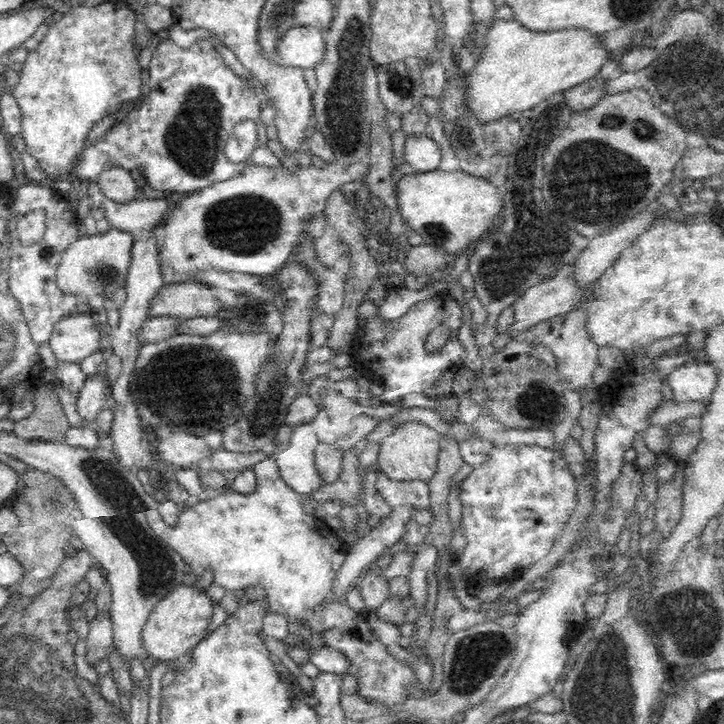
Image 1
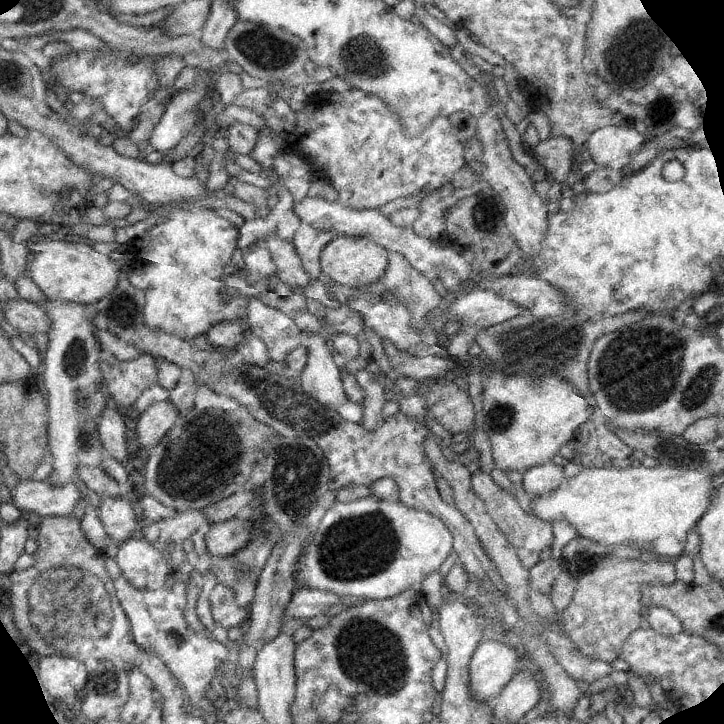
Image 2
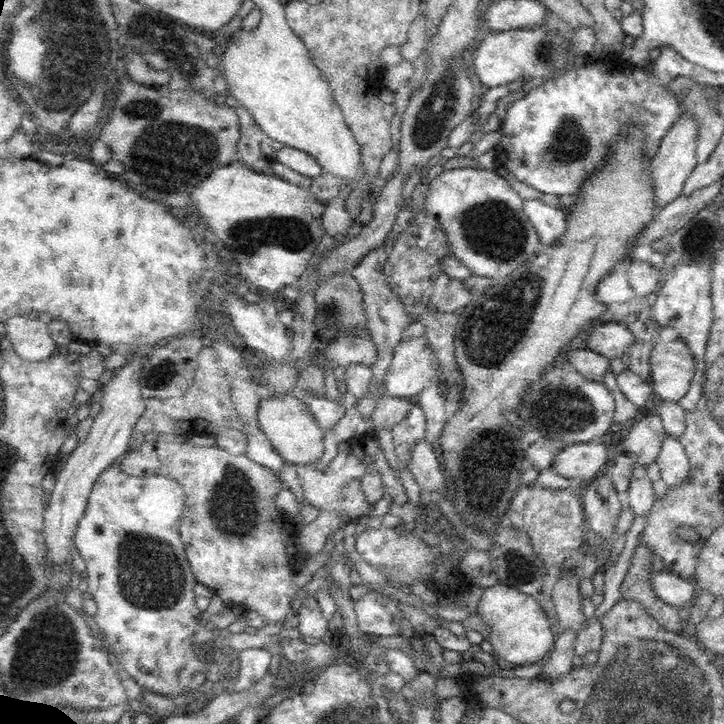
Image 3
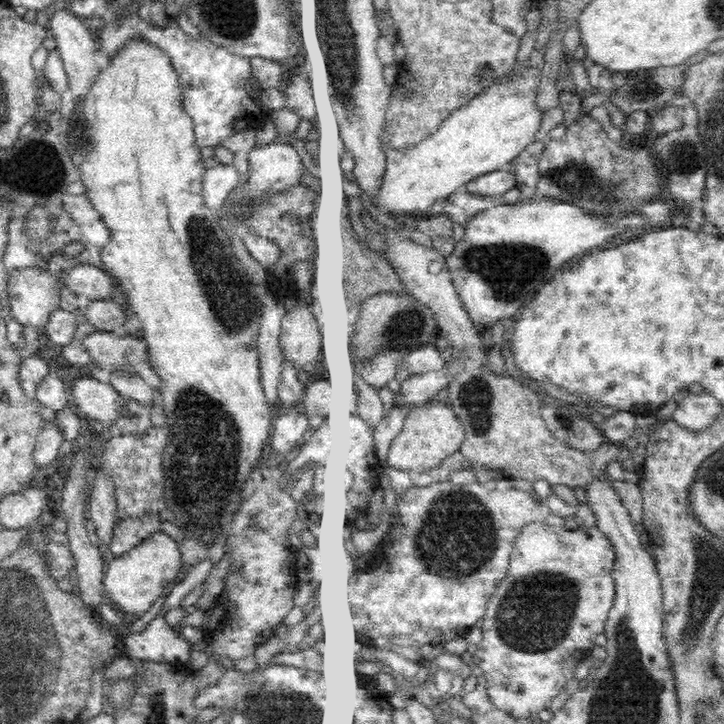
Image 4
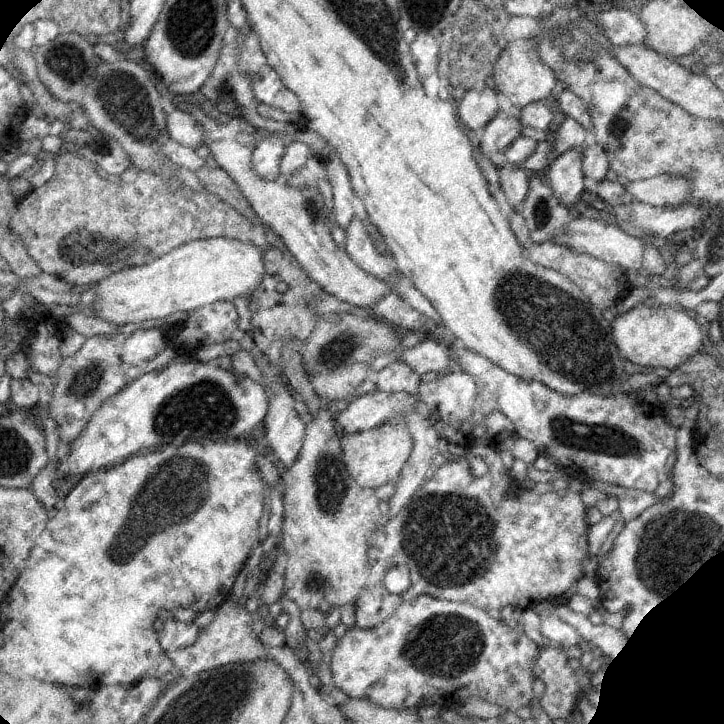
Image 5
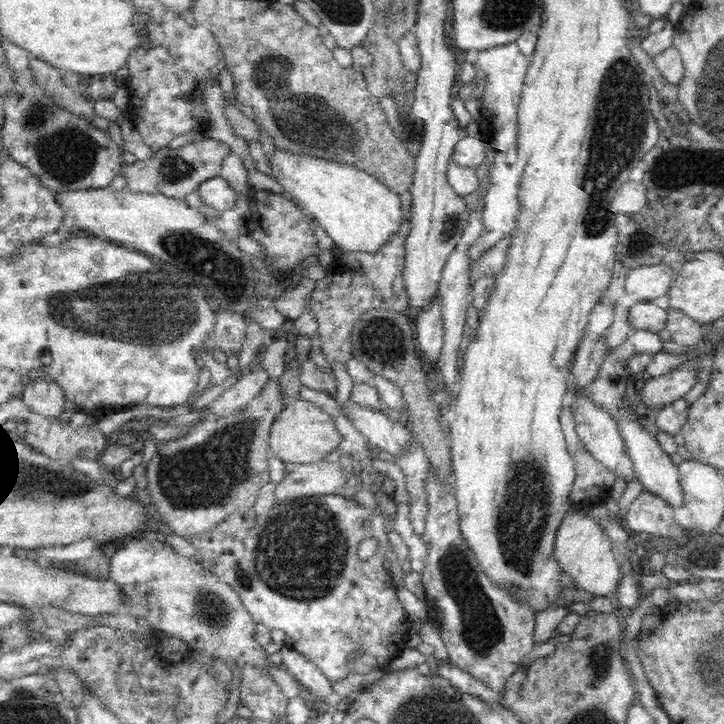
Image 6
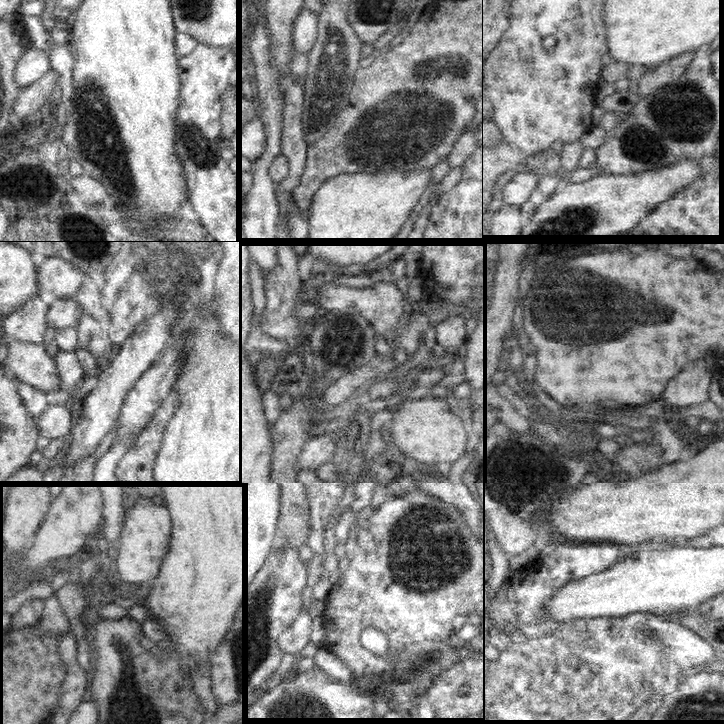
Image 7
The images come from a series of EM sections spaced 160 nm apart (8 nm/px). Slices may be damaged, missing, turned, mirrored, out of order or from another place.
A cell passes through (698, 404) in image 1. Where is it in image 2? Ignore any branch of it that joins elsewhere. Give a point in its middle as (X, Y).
(553, 154)

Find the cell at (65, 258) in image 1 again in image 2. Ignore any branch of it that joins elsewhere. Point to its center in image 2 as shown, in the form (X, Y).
(226, 612)

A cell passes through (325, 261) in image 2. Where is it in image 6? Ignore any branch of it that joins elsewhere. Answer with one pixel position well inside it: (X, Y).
(304, 434)

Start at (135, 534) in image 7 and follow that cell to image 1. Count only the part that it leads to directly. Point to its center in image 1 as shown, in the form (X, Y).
(176, 625)

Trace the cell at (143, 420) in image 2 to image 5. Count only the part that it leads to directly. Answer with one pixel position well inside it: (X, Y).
(566, 174)

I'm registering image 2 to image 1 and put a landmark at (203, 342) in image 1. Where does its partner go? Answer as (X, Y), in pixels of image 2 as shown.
(246, 479)

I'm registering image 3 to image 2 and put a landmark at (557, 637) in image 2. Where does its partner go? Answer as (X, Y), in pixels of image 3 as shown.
(412, 34)

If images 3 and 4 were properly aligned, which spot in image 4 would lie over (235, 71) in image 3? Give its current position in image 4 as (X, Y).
(563, 107)

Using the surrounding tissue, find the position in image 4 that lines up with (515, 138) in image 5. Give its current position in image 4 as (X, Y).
(76, 329)

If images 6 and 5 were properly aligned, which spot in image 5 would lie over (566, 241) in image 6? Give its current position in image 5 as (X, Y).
(400, 132)

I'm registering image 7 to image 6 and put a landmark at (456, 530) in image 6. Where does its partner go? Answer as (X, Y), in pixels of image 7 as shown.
(279, 521)

